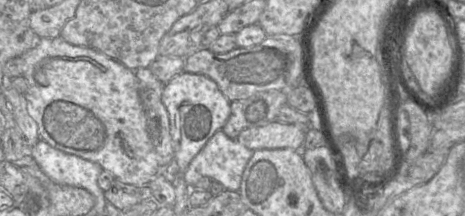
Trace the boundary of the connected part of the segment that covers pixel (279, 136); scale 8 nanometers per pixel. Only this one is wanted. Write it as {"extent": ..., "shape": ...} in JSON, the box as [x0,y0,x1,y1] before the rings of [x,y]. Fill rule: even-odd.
{"extent":[236,121,307,151],"shape":[[[273,121],[241,131],[236,140],[253,151],[260,149],[301,150],[306,131],[307,127]]]}

